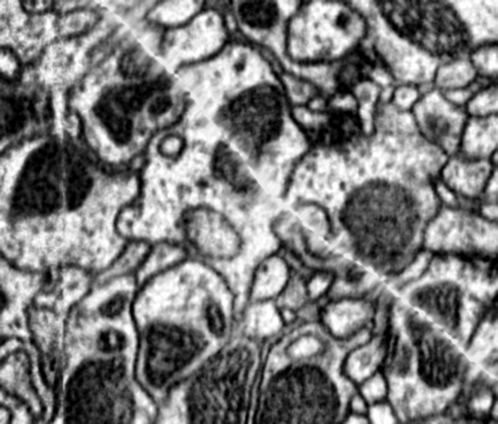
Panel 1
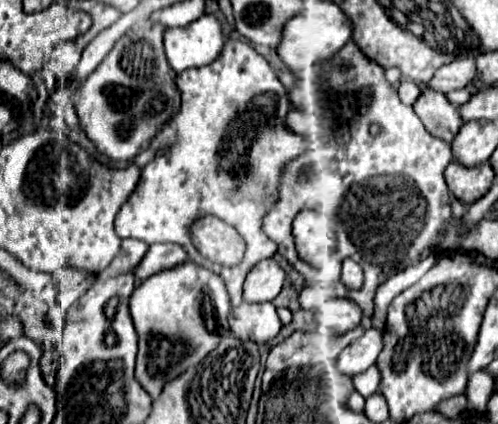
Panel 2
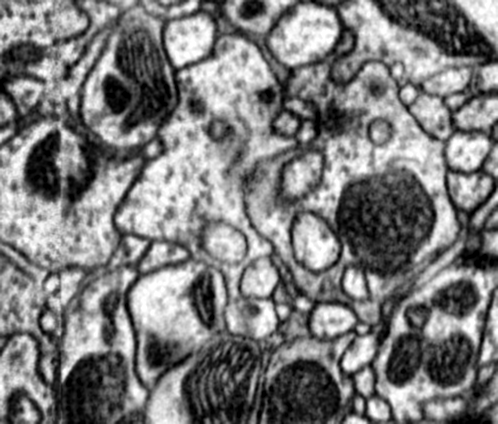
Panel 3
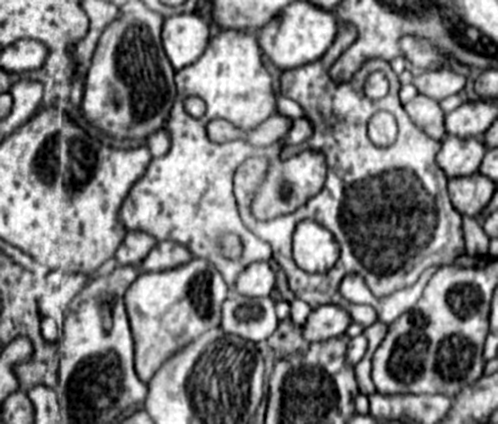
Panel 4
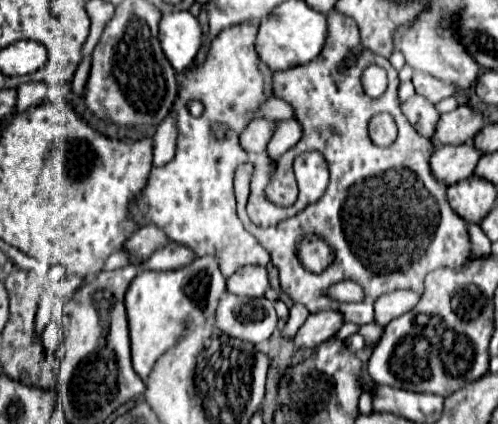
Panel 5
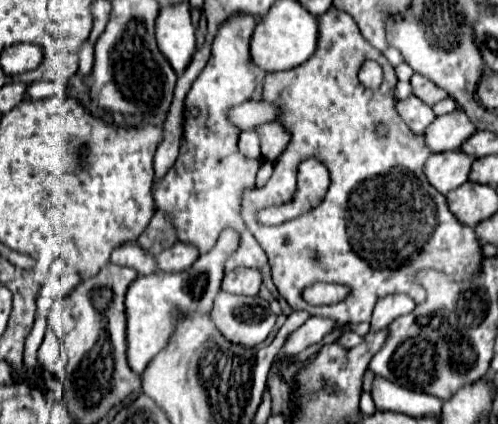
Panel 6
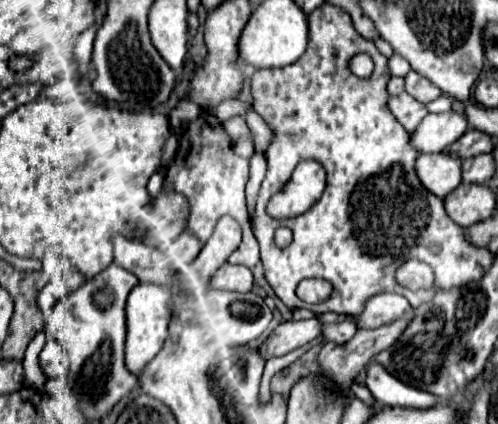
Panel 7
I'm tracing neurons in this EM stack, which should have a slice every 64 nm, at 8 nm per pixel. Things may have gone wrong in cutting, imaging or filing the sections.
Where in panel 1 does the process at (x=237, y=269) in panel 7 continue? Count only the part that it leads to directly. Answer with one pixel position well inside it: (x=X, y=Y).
(x=270, y=280)

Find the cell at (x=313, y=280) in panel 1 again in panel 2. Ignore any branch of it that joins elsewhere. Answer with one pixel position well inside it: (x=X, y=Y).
(x=309, y=300)

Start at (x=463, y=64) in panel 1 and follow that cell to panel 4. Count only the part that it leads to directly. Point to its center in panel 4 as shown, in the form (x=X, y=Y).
(x=441, y=85)

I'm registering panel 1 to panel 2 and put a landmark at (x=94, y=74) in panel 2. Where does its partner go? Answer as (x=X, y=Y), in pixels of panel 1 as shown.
(x=96, y=73)

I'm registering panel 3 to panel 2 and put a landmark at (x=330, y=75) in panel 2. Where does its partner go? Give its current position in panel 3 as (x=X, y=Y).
(x=331, y=78)

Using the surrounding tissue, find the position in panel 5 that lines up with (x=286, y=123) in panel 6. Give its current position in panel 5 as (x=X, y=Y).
(x=286, y=123)

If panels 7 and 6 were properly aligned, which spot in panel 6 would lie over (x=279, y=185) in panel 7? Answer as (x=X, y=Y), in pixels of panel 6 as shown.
(x=281, y=189)

